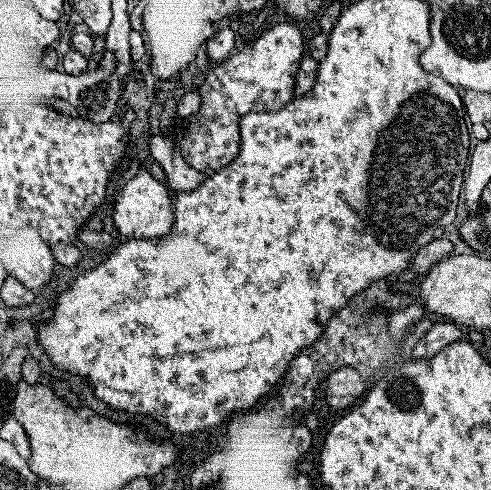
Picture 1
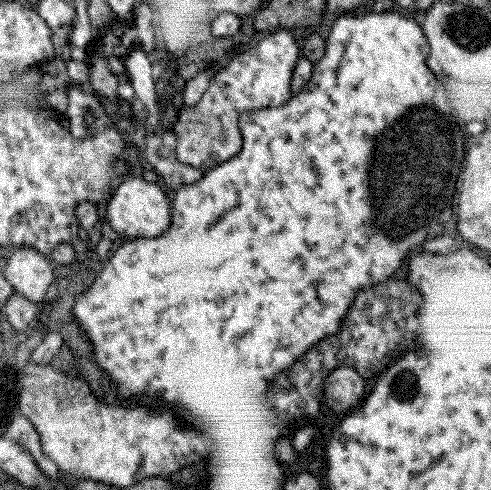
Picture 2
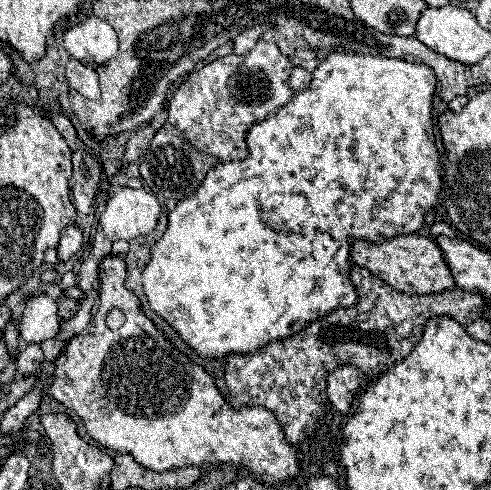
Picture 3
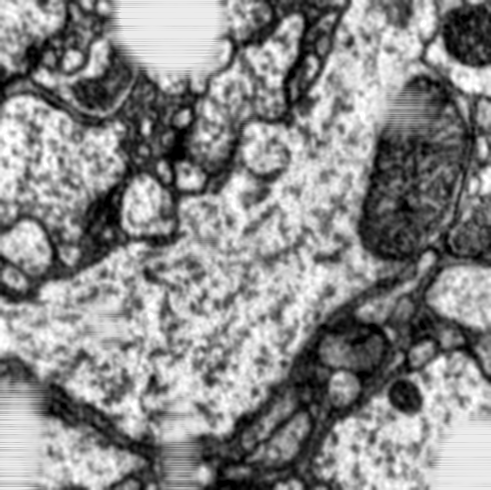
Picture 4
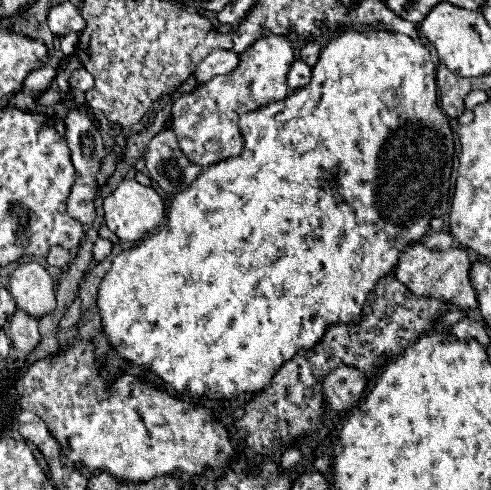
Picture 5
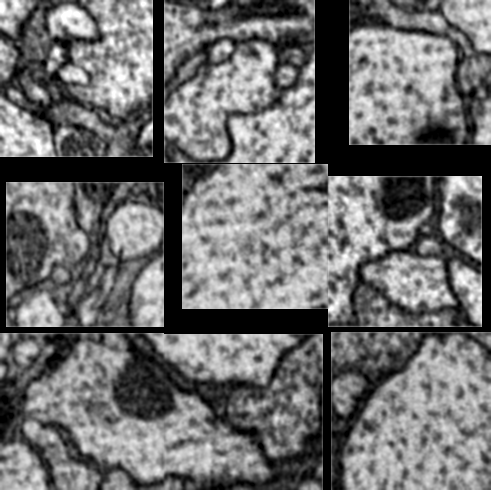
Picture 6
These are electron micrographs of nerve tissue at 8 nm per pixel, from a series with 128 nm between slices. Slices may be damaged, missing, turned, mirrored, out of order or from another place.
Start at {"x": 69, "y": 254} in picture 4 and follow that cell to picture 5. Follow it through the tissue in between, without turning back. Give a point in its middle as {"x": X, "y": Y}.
{"x": 59, "y": 257}

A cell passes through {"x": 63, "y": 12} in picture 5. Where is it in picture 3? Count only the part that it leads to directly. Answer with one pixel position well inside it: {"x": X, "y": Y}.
{"x": 93, "y": 41}

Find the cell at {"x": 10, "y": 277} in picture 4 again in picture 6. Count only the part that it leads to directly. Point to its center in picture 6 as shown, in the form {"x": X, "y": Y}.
{"x": 25, "y": 351}

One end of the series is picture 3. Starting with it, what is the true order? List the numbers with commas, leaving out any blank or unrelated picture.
3, 6, 5, 2, 1, 4

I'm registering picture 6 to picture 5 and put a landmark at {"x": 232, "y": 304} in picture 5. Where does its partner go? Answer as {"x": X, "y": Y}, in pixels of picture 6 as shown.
{"x": 250, "y": 286}

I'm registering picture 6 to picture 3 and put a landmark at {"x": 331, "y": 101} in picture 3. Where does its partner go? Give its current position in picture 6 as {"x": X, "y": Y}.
{"x": 353, "y": 82}

